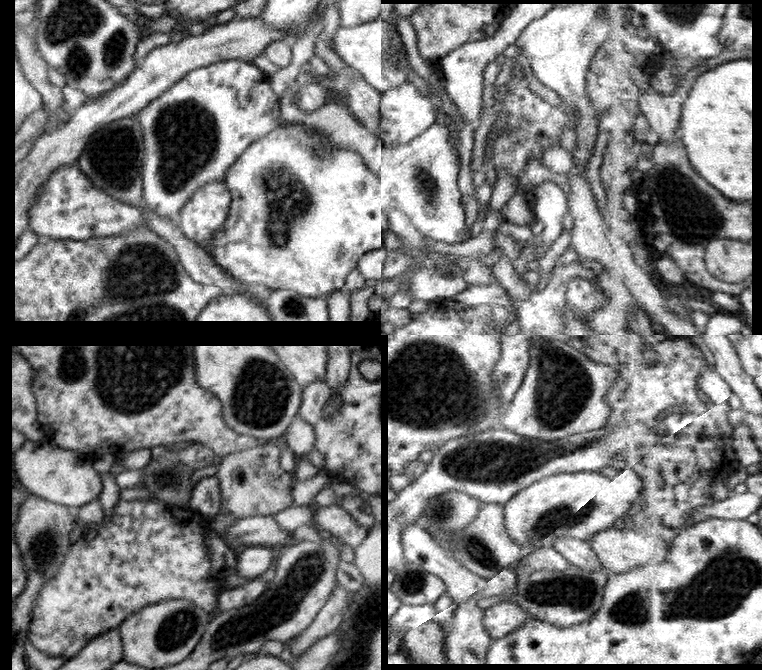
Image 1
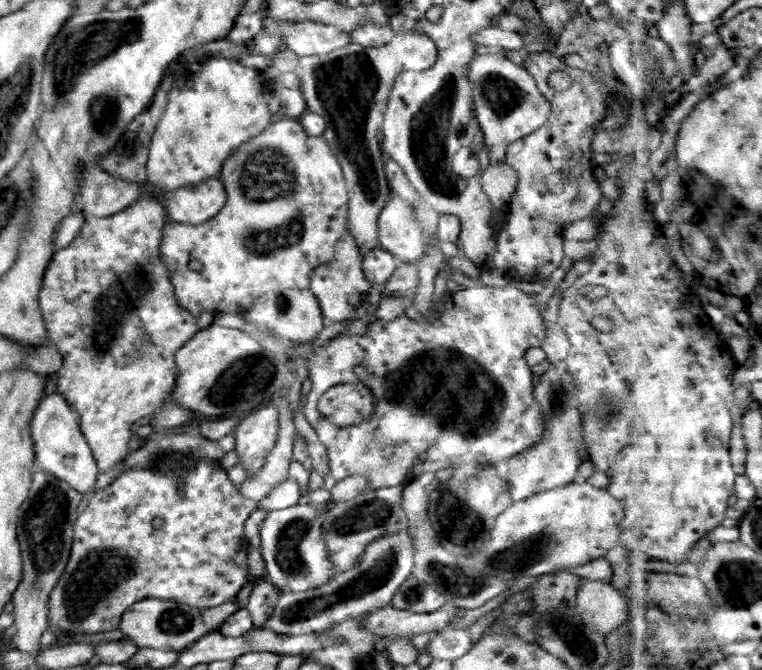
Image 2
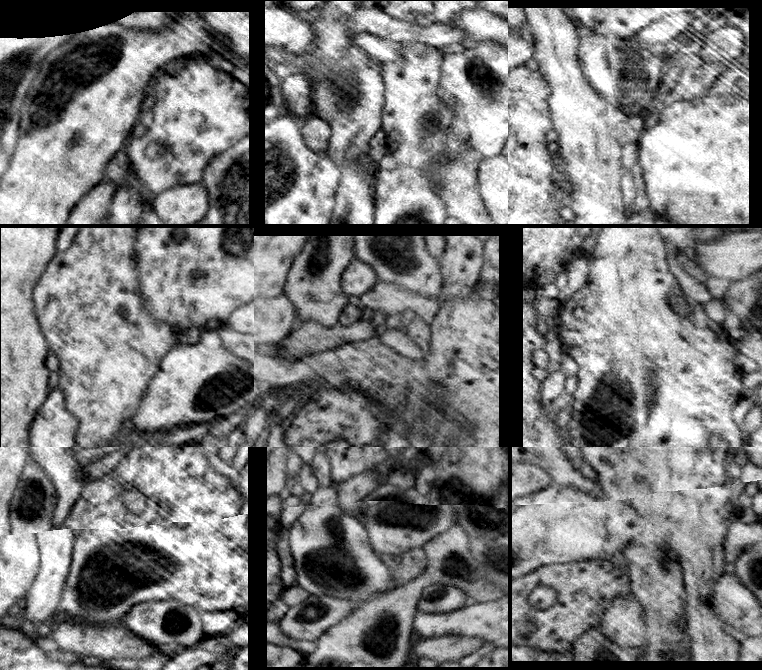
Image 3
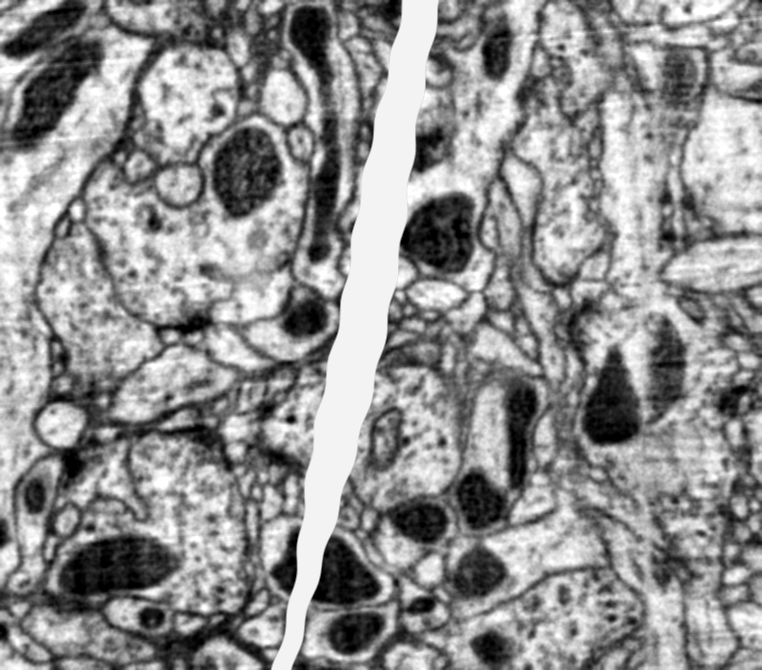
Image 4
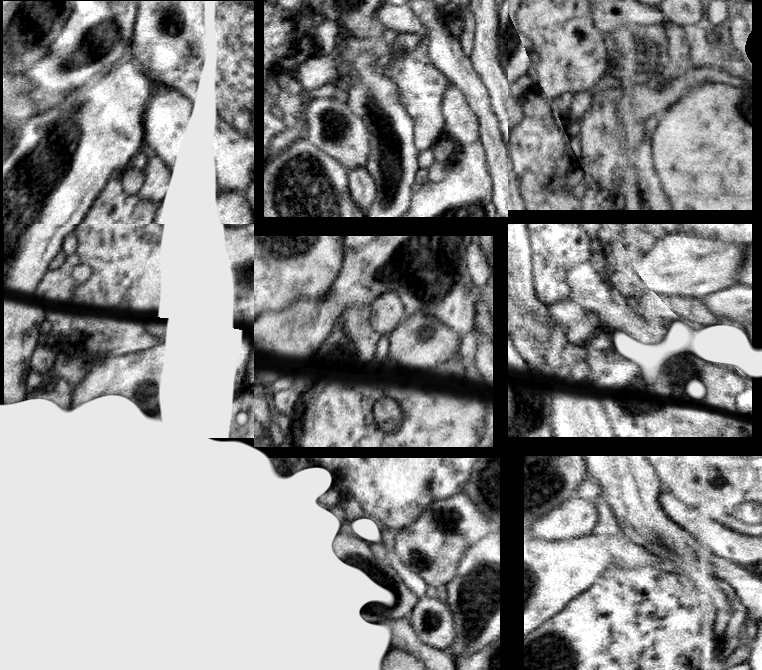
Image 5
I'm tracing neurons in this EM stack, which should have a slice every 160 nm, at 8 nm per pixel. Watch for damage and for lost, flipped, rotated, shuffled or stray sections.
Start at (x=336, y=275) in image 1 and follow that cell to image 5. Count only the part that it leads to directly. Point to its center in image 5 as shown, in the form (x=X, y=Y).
(x=145, y=283)

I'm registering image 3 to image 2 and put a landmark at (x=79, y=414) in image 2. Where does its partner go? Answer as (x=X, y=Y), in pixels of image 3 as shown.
(x=68, y=419)

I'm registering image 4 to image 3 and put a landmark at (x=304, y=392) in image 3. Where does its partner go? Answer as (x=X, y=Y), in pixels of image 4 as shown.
(x=302, y=375)

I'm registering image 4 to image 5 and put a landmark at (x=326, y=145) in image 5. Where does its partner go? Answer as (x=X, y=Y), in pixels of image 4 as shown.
(x=273, y=119)

